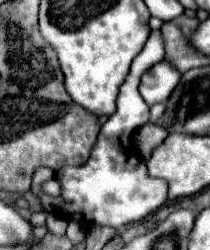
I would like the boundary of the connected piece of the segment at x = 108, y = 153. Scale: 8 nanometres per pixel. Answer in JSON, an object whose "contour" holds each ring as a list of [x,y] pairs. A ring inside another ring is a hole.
{"contour":[[[152,32],[144,50],[134,58],[128,78],[120,86],[116,98],[116,112],[108,116],[108,120],[104,122],[98,140],[90,152],[90,160],[86,160],[86,164],[62,168],[62,172],[56,172],[56,180],[60,182],[62,188],[60,200],[64,200],[60,212],[70,212],[68,220],[84,224],[86,214],[82,210],[88,210],[88,224],[120,230],[126,224],[138,222],[154,214],[160,206],[166,204],[166,192],[168,192],[166,182],[148,176],[146,162],[138,156],[136,146],[132,142],[136,130],[148,122],[148,110],[150,110],[138,92],[140,76],[162,58],[164,58],[164,44],[160,32]]]}

